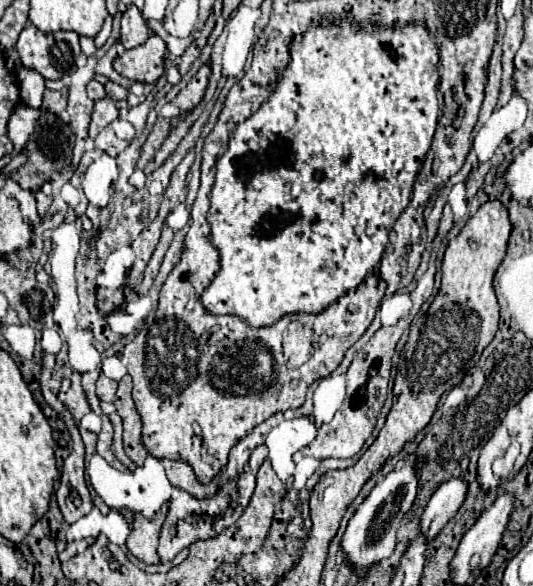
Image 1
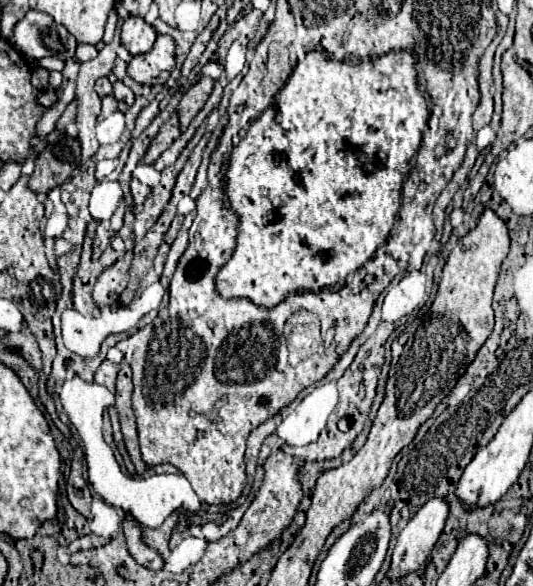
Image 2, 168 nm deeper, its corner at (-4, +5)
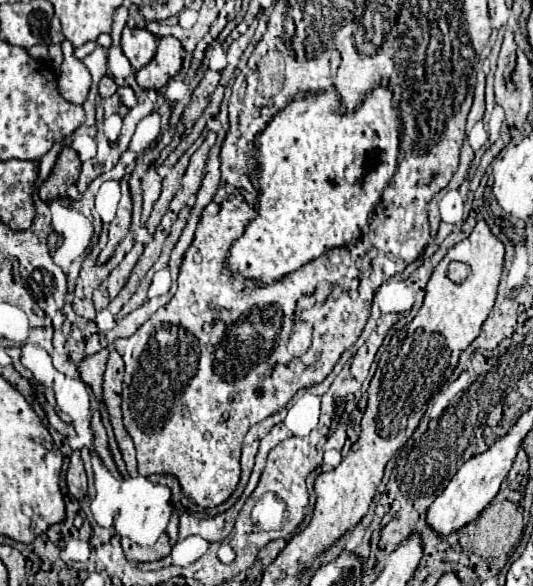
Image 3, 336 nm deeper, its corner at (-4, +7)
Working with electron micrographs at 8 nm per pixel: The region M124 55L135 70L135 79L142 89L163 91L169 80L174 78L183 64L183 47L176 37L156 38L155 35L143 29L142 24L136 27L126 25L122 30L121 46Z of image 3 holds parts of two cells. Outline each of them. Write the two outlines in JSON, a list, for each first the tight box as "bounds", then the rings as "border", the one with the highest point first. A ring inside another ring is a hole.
[{"bounds":[121,24,157,71],"border":[[[142,24],[136,27],[126,25],[122,30],[121,46],[124,55],[135,71],[149,65],[157,50],[157,38],[143,29]]]},{"bounds":[135,37,183,91],"border":[[[176,37],[157,38],[157,50],[149,65],[135,71],[135,79],[142,89],[163,91],[183,64],[183,47]]]}]

